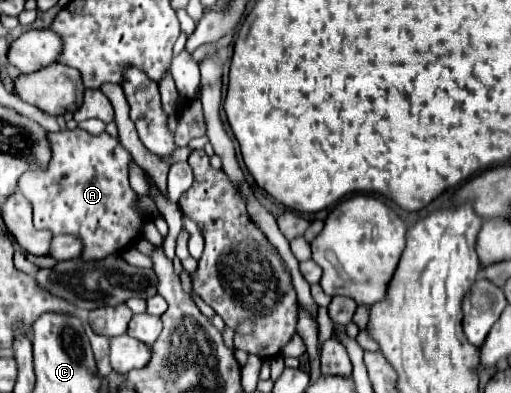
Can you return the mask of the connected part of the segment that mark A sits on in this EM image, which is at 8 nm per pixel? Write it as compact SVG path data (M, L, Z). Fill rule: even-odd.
M66 129L50 133L50 145L54 147L50 169L42 173L24 173L18 183L24 197L34 207L34 225L50 229L54 235L78 235L84 243L82 257L106 257L106 253L118 253L122 247L136 241L142 235L142 215L134 209L138 195L128 185L130 153L120 145L120 141L108 133L90 135L88 131Z

